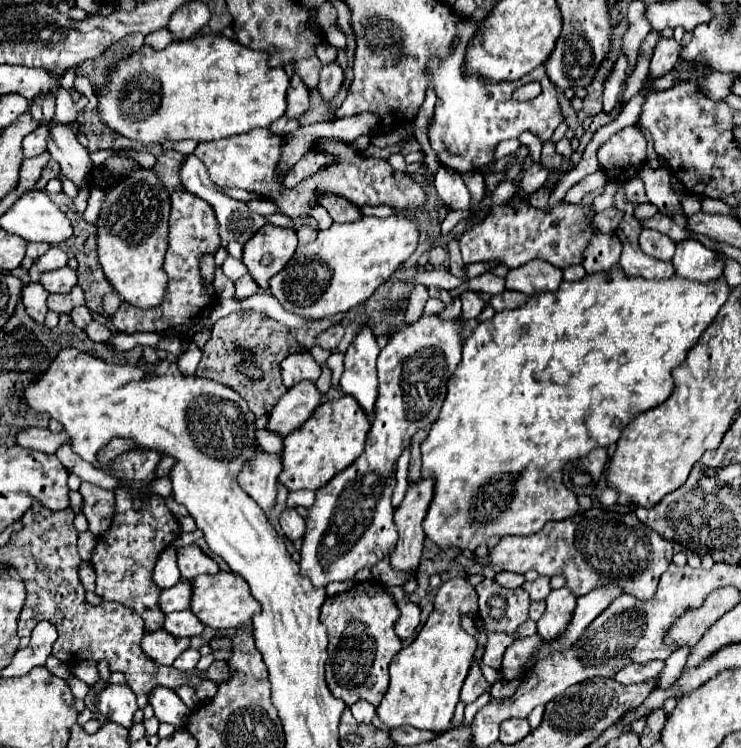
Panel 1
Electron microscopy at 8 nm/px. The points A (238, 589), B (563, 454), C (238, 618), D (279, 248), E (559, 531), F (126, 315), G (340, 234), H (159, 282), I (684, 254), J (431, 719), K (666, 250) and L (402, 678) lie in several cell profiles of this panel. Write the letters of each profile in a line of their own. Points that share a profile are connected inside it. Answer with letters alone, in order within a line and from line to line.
A C
B
D
E
F
G
H
I
J L
K

